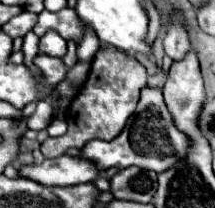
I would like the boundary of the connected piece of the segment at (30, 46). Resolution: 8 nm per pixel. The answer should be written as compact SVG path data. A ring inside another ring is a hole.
M30 31L23 37L23 47L21 47L21 51L23 51L23 57L25 57L25 65L29 67L29 71L35 75L35 77L41 77L41 71L33 65L33 57L37 55L37 51L39 51L39 37L35 35L33 31Z

